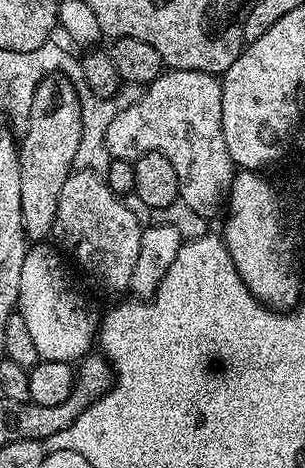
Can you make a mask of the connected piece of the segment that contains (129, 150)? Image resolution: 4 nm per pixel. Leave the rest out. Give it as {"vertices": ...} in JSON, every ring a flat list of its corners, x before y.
{"vertices":[[169,69,156,77,131,107,118,109,107,127,110,158,136,161,144,153,162,153,179,175,179,201,206,219,222,212,235,176,235,166,223,139,221,82,212,73]]}

